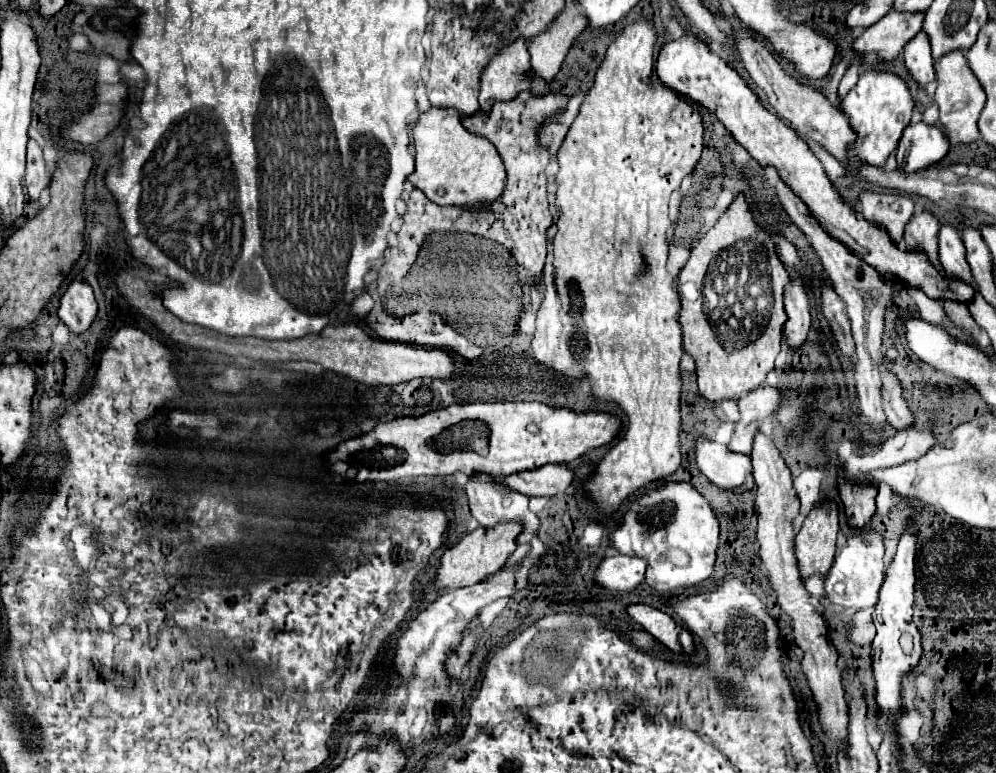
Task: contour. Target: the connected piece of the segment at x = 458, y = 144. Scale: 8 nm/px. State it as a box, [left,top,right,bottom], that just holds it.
[408,110,506,210]

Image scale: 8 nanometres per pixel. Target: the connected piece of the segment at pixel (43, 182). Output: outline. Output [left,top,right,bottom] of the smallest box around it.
[24,138,50,200]

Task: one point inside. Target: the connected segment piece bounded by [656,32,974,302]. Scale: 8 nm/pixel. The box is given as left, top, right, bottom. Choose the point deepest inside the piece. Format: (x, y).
(688, 64)

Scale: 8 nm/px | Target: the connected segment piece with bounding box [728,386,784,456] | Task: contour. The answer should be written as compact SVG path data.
M772 386L752 390L750 394L742 396L738 400L740 422L736 424L734 436L728 444L730 450L750 456L752 454L752 440L760 430L760 422L764 418L772 416L780 408L782 400L784 400L782 392L778 388L772 388Z

